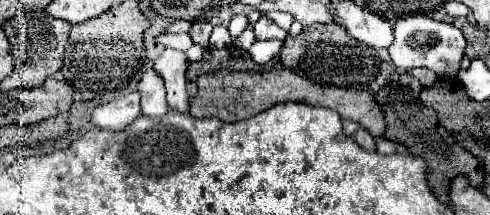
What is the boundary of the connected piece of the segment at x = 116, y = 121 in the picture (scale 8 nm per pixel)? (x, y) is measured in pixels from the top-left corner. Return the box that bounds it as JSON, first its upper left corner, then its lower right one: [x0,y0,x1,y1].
[92,92,140,130]

